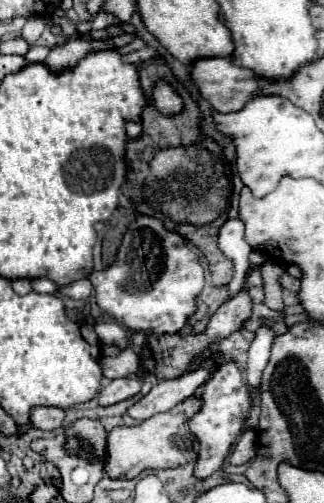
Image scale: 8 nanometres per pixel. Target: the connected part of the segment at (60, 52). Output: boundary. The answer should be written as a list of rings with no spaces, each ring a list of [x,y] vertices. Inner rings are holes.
[[[121,34],[117,38],[111,40],[81,40],[81,38],[71,38],[65,46],[53,48],[49,52],[49,58],[45,60],[45,64],[59,72],[65,68],[73,68],[85,54],[93,52],[93,50],[101,50],[101,48],[121,48],[129,42],[135,40],[135,34]]]

